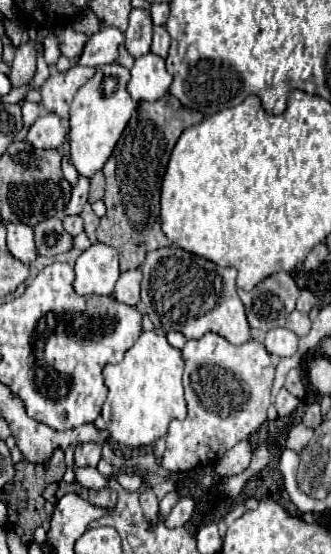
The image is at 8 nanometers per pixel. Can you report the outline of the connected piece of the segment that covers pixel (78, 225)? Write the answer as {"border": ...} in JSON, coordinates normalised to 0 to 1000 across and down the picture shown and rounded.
{"border":[[[205,390],[205,394],[187,397],[187,408],[193,408],[193,415],[199,415],[205,422],[230,426],[230,422],[248,419],[248,394],[242,394],[242,390]]]}

